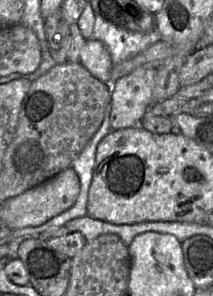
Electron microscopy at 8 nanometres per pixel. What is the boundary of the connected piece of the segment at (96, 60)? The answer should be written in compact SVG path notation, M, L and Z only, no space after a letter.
M90 38L80 52L80 61L90 74L103 83L111 83L113 61L107 47L100 41Z

